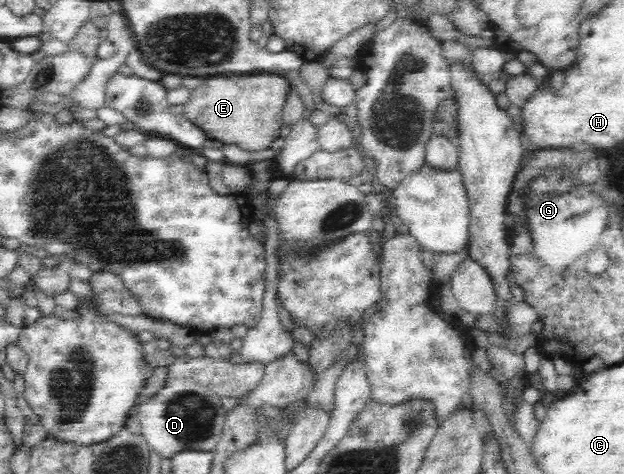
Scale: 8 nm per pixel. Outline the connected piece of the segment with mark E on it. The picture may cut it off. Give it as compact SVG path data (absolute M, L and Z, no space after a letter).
M253 71L210 75L202 77L201 82L191 89L190 99L182 104L182 114L198 124L208 138L253 152L268 148L279 137L283 107L290 88L283 73Z

